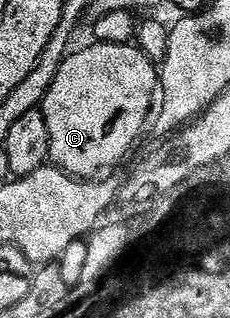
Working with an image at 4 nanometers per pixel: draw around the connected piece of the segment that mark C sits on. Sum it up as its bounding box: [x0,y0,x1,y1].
[40,42,160,180]

